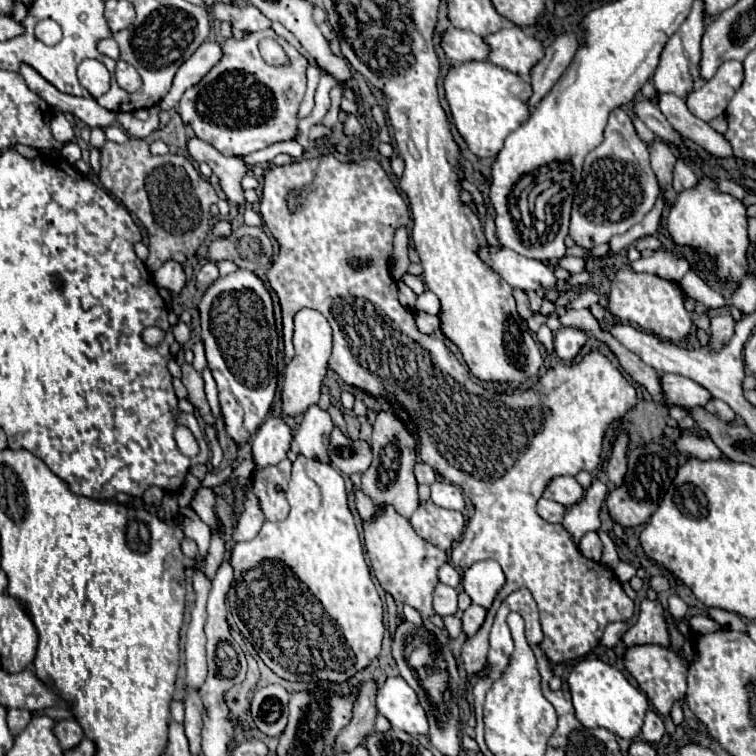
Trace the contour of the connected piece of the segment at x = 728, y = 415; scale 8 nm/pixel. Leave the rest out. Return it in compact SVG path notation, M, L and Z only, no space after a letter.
M717 398L709 400L709 404L705 404L705 410L717 414L717 416L719 416L721 420L725 420L725 422L733 422L733 420L735 420L735 412L733 412L725 402L721 402L721 400L717 400Z

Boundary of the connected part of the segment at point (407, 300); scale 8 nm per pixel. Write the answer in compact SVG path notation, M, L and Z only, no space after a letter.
M397 282L397 286L399 286L399 302L405 308L409 308L411 312L415 312L415 300L417 300L417 296L413 294L413 290L409 286L405 286L403 282Z

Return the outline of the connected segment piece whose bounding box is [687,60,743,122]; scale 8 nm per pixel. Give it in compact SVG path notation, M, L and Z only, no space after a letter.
M727 60L719 66L717 74L699 90L687 96L687 108L697 118L709 122L721 116L733 98L733 92L743 84L743 64L737 60Z

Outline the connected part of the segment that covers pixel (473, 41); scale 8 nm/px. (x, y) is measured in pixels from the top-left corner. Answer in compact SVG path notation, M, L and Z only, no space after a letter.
M447 28L443 32L441 48L453 64L463 64L469 60L487 60L489 54L489 48L485 46L481 36L459 28Z

